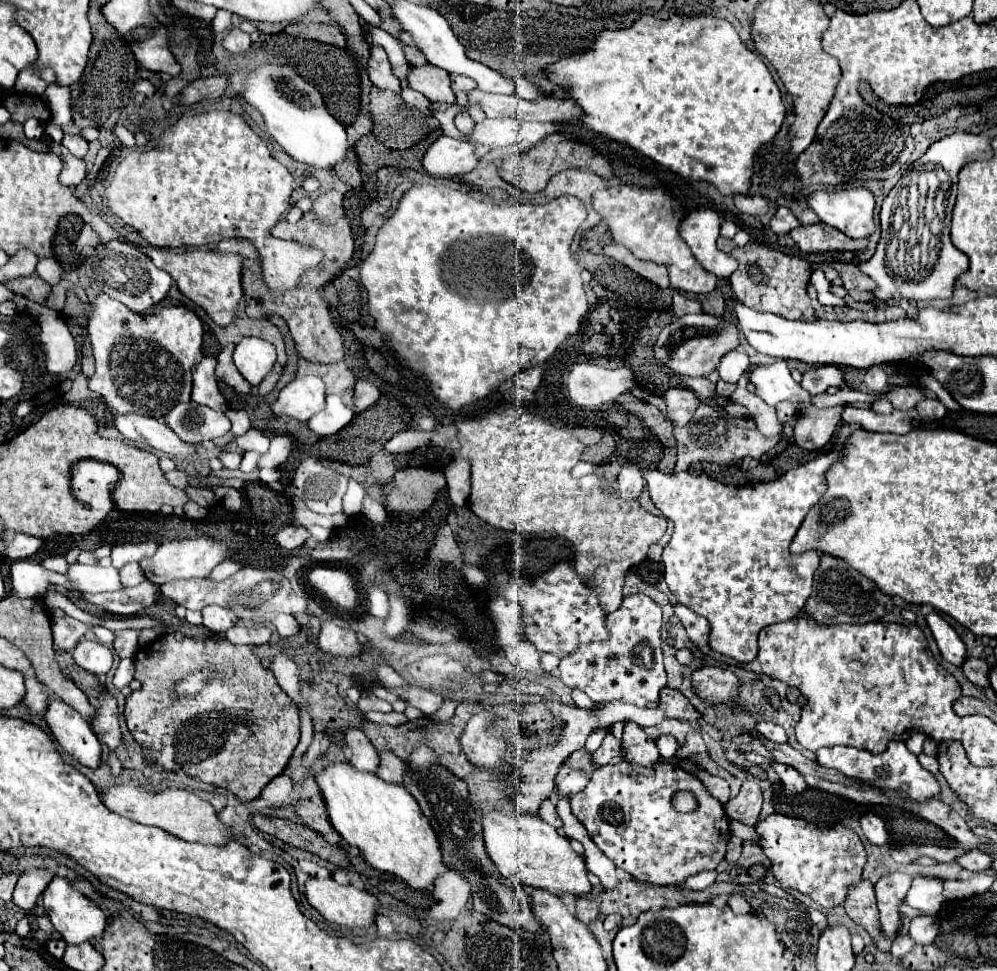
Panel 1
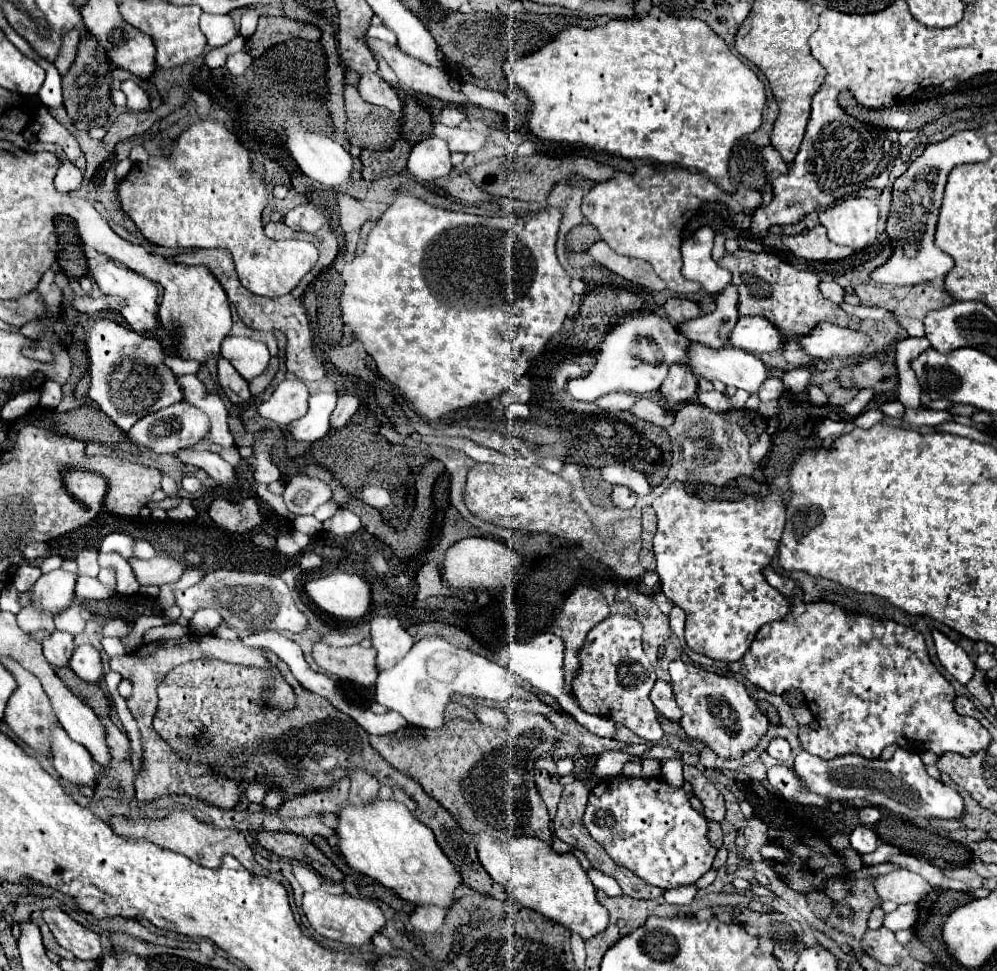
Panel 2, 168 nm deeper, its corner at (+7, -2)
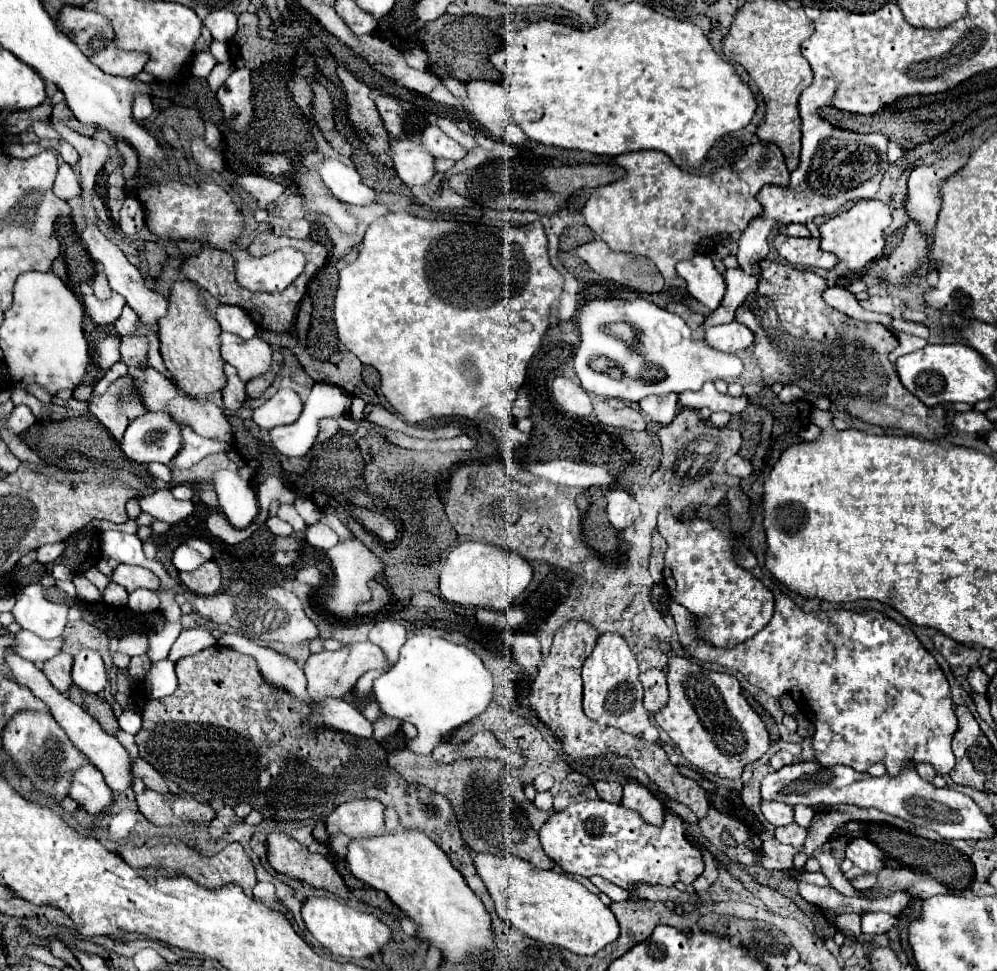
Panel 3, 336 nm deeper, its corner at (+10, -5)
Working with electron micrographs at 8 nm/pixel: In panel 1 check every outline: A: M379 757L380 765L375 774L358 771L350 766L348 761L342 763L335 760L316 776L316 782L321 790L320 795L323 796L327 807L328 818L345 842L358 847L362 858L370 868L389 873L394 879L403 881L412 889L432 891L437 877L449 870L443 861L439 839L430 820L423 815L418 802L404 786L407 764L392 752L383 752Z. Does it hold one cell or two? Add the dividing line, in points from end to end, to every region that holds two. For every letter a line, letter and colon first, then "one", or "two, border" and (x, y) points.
A: two, border (374, 774), (387, 782), (403, 786)

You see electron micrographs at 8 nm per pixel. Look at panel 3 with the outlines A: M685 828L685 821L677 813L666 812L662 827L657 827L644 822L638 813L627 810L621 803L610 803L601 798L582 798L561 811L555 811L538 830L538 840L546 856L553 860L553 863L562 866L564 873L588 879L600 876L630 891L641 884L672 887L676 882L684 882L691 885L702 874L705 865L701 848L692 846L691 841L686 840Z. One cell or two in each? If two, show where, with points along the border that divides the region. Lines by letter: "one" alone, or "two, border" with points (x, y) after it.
A: one

